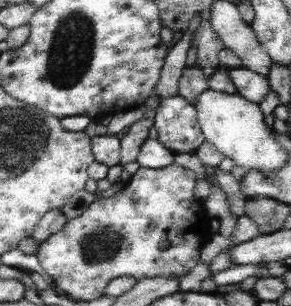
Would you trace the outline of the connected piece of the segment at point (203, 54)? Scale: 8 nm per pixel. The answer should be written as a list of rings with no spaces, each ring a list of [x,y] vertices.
[[[201,20],[194,33],[193,43],[197,47],[196,63],[198,63],[198,67],[202,69],[206,77],[212,77],[212,74],[218,72],[220,66],[218,53],[225,46],[223,40],[212,28],[210,20]]]

